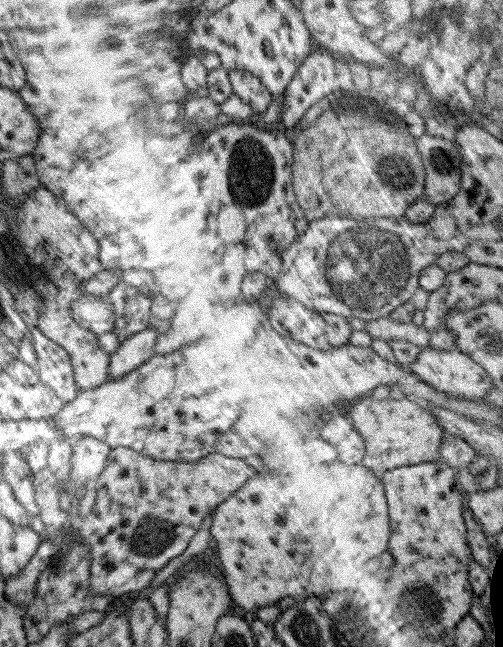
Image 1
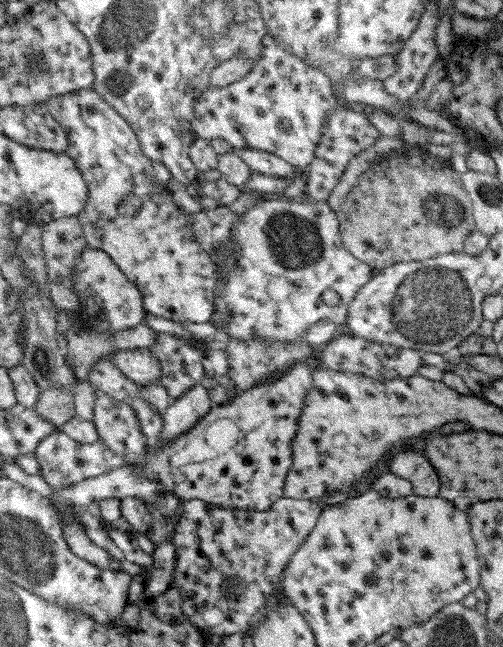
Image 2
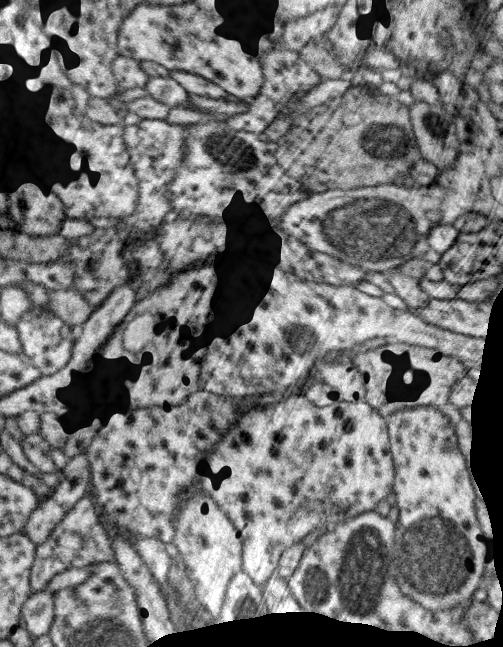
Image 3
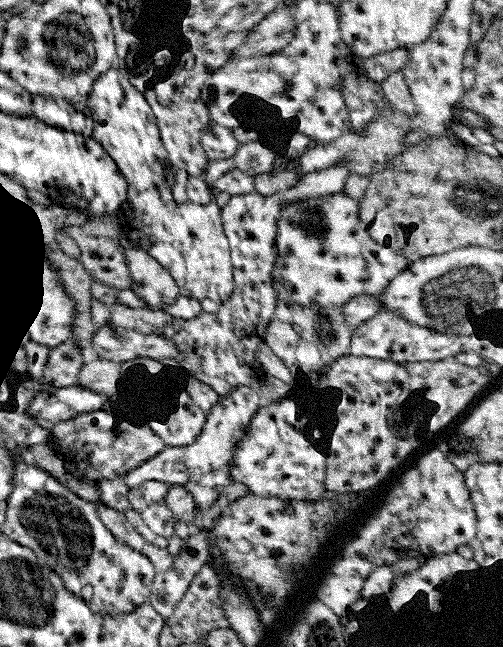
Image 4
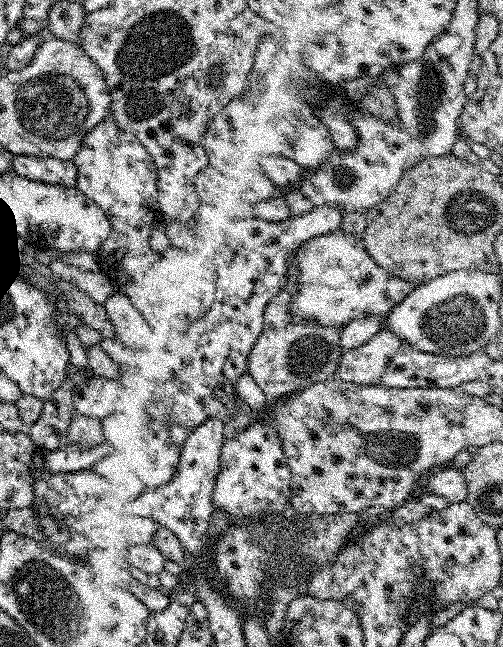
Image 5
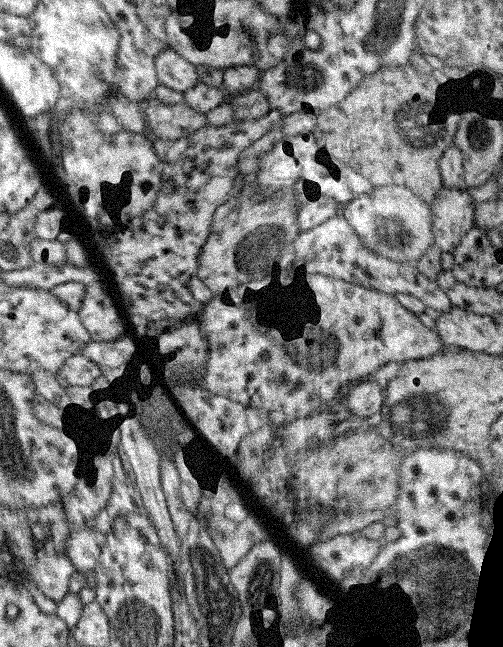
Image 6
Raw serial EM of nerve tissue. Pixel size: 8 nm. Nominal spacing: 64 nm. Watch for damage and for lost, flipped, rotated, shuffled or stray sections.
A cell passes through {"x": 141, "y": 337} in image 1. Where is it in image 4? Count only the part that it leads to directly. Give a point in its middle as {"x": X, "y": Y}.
{"x": 200, "y": 467}

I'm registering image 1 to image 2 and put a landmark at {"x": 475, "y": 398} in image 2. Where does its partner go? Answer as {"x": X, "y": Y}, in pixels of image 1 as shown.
{"x": 402, "y": 366}

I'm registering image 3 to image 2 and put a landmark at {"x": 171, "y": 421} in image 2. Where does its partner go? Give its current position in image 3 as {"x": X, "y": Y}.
{"x": 93, "y": 325}

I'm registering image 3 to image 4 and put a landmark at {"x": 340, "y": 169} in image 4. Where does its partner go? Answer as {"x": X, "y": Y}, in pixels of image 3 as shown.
{"x": 256, "y": 118}

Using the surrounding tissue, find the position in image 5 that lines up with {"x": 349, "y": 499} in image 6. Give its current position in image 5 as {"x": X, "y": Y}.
{"x": 464, "y": 575}

